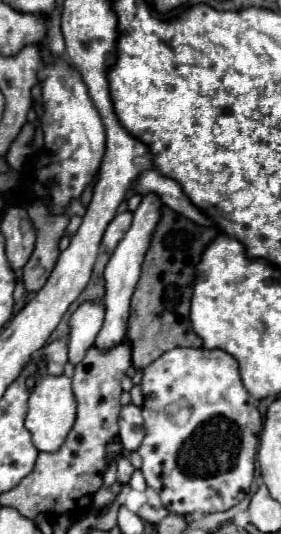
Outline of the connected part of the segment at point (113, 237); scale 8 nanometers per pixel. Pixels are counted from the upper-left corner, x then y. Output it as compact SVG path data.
M124 212L124 214L118 214L106 228L104 232L104 238L102 238L102 244L108 248L108 250L114 250L116 244L124 238L124 234L128 232L132 224L132 212Z

